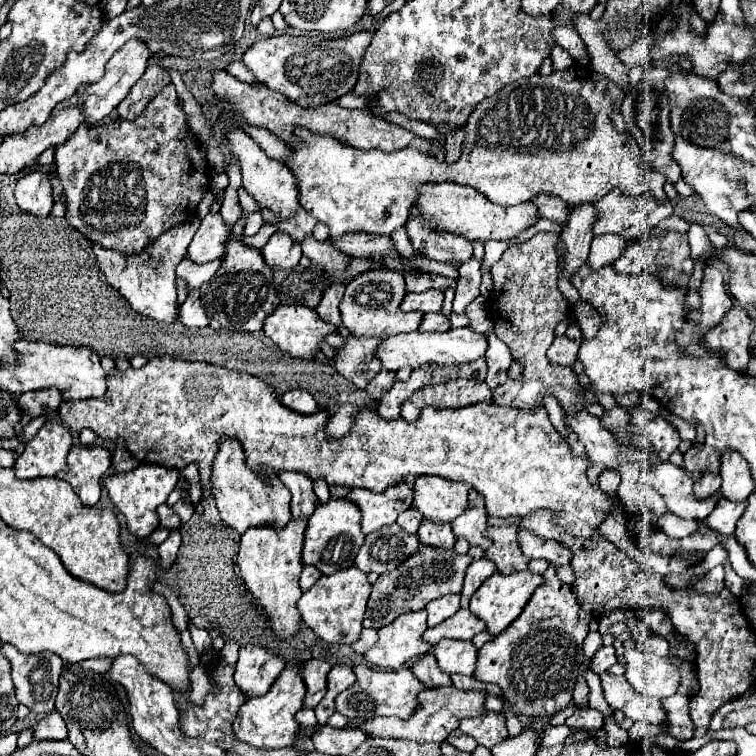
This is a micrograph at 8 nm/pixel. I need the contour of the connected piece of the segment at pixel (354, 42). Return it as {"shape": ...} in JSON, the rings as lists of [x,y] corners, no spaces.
{"shape":[[[367,31],[331,41],[315,41],[313,37],[305,35],[273,35],[251,45],[243,53],[243,63],[255,75],[257,83],[279,91],[289,101],[295,101],[301,107],[317,107],[331,103],[353,89],[363,53],[369,43],[371,33]]]}

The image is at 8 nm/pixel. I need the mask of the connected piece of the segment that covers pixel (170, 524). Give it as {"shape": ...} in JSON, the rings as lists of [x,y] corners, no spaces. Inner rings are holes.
{"shape":[[[167,505],[157,507],[157,515],[159,515],[159,527],[161,529],[177,529],[181,525],[175,511],[171,507],[167,507]]]}

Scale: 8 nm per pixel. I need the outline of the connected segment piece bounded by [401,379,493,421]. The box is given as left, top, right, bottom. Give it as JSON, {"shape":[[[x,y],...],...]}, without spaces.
{"shape":[[[457,379],[447,381],[441,385],[429,385],[423,387],[421,393],[415,393],[401,409],[401,417],[405,421],[417,421],[417,413],[421,413],[423,407],[431,405],[435,409],[447,409],[447,407],[467,407],[481,401],[491,401],[493,391],[485,381],[469,381],[469,379]]]}

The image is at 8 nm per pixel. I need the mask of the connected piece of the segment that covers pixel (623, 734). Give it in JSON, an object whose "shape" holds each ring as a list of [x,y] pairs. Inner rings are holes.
{"shape":[[[611,711],[609,715],[605,715],[603,719],[605,719],[603,729],[607,731],[607,745],[617,747],[617,745],[627,743],[627,731],[621,729],[621,727],[615,723],[615,715],[613,715],[613,711]]]}

